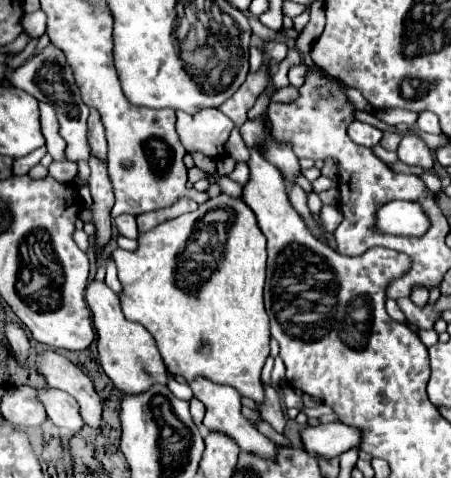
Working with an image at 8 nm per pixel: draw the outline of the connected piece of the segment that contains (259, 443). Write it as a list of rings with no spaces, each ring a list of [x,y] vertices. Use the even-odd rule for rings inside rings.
[[[195,379],[195,381],[191,381],[191,389],[193,389],[195,397],[199,401],[203,401],[205,407],[207,407],[207,415],[203,419],[203,425],[209,431],[217,431],[217,433],[229,435],[241,447],[241,451],[253,453],[253,455],[257,455],[261,459],[271,459],[273,461],[277,457],[277,447],[265,435],[261,435],[249,419],[243,417],[243,413],[241,413],[241,395],[233,387],[215,385],[215,383],[207,381],[207,379]]]

